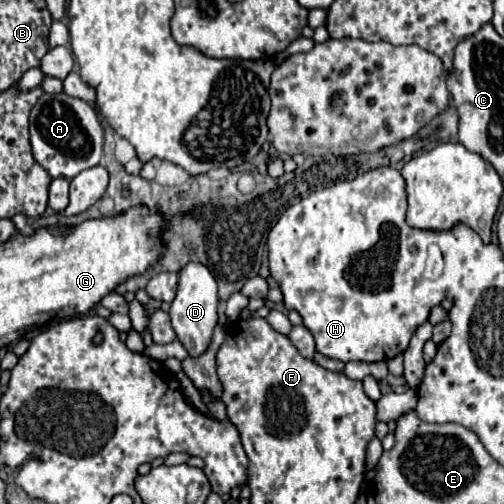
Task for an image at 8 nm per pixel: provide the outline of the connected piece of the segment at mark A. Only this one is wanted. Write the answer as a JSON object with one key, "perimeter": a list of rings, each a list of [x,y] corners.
{"perimeter":[[[42,93],[30,111],[30,145],[34,159],[50,173],[50,177],[72,179],[76,173],[98,165],[102,157],[104,131],[92,105],[66,93]]]}

